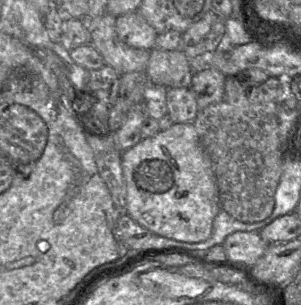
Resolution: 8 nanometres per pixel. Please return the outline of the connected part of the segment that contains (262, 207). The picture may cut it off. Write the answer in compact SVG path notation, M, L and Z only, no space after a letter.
M227 76L223 100L198 111L193 121L200 142L212 164L221 209L243 223L261 222L274 210L275 193L284 160L280 151L277 106L285 101L285 81L280 77L269 77L258 86L243 86L236 76Z

